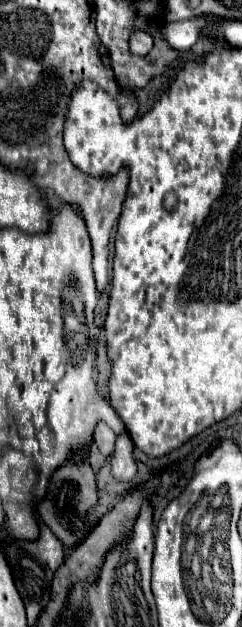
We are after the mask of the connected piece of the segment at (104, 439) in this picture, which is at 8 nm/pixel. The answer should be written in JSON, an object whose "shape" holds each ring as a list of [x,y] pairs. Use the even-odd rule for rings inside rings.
{"shape":[[[99,422],[97,426],[95,426],[95,434],[93,434],[93,438],[95,438],[95,442],[97,442],[97,446],[99,446],[99,450],[101,450],[101,454],[111,454],[113,450],[115,450],[115,442],[117,442],[117,434],[107,426],[107,424],[103,424],[103,422]]]}

